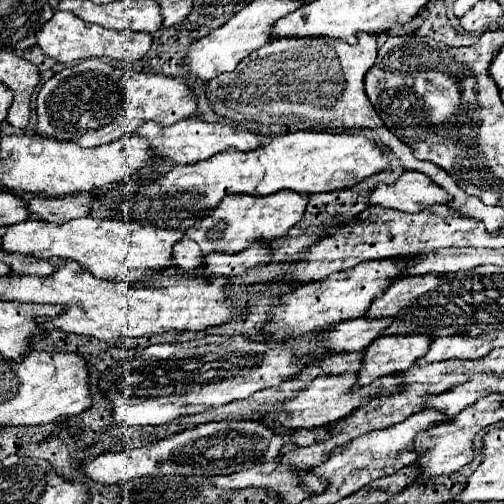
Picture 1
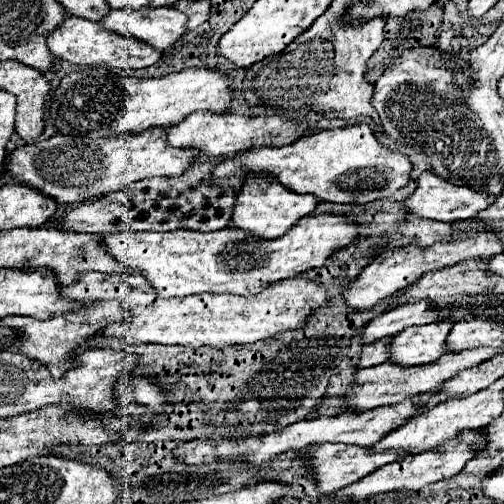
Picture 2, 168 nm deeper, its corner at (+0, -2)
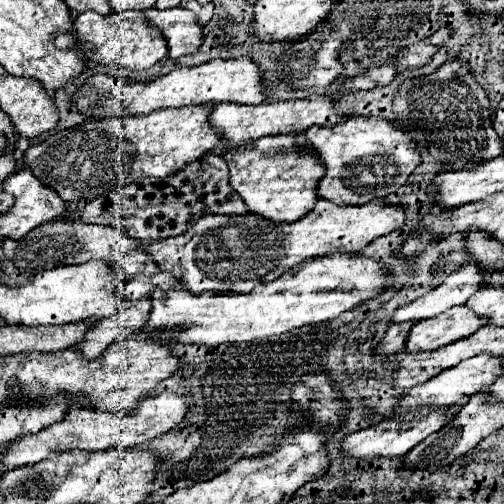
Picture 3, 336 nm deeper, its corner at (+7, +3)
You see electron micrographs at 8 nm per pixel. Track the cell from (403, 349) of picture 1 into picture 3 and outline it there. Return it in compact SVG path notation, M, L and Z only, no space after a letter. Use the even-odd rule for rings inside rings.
M454 306L440 316L416 322L406 338L404 350L406 352L436 350L436 348L452 344L464 336L474 334L484 324L486 324L486 320L482 316L476 316L466 306Z

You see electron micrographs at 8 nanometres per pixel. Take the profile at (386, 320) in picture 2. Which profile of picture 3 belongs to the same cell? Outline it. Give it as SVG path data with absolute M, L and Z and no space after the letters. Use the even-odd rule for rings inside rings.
M466 264L454 270L444 284L432 288L432 292L426 292L424 296L412 300L410 304L398 306L392 324L432 318L446 312L452 306L460 306L480 288L480 284L482 284L482 276L478 274L478 266Z

